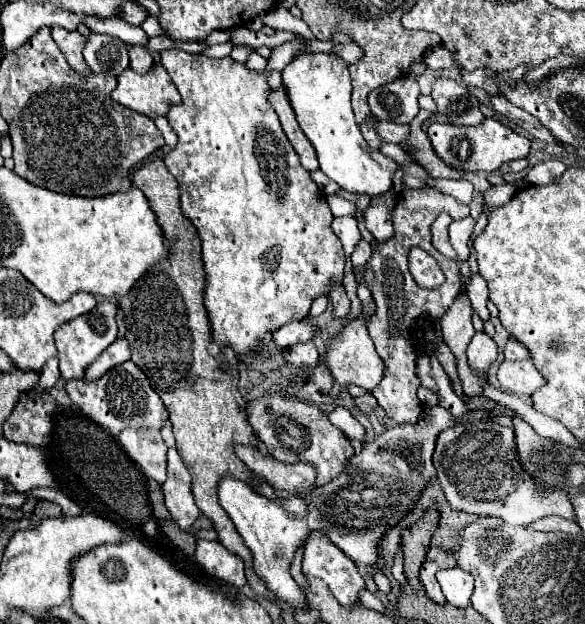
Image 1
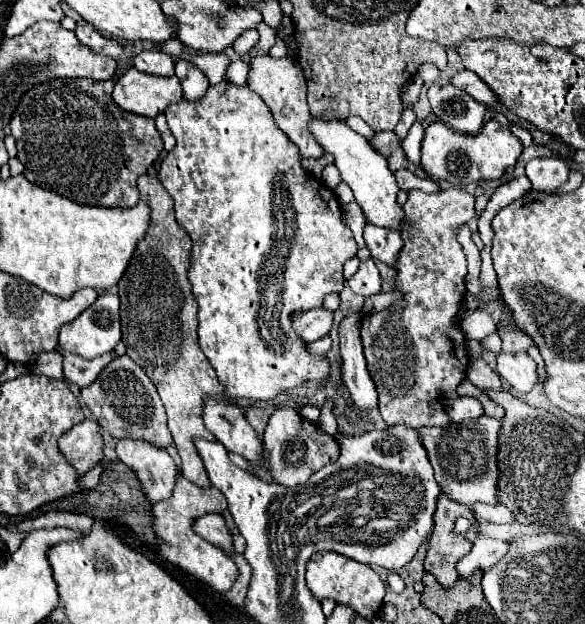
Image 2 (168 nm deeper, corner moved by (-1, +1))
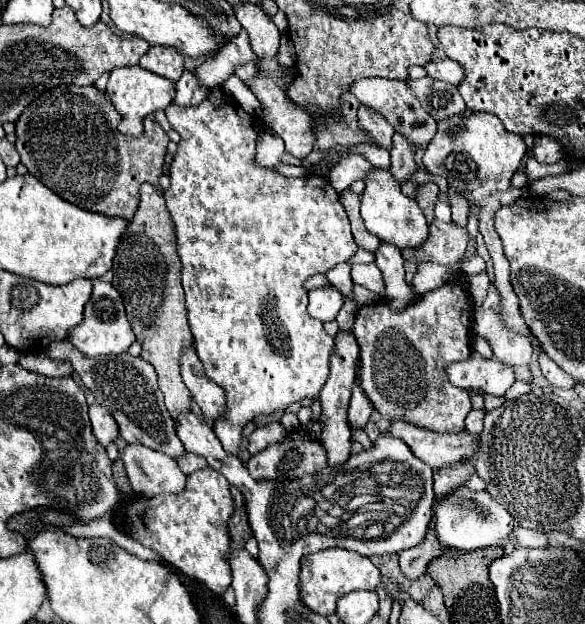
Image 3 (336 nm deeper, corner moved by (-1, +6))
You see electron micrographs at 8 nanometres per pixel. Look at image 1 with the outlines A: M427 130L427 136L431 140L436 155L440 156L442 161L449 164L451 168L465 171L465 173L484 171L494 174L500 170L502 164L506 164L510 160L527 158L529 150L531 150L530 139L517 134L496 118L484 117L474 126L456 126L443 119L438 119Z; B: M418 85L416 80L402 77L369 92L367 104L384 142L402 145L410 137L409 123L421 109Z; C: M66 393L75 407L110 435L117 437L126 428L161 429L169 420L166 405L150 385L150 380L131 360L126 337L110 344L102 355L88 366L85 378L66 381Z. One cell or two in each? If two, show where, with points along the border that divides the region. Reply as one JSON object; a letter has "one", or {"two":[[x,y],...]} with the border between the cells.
{"A":"one","B":{"two":[[376,120],[378,118],[395,123],[408,124]]},"C":{"two":[[130,359],[110,367],[95,379],[84,378]]}}

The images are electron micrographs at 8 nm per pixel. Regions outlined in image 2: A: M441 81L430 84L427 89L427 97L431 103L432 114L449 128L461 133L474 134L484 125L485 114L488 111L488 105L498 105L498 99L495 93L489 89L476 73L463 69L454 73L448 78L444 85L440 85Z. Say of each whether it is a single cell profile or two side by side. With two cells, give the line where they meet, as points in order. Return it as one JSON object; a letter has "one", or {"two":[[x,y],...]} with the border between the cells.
{"A":{"two":[[446,81],[462,88],[470,96],[486,106]]}}

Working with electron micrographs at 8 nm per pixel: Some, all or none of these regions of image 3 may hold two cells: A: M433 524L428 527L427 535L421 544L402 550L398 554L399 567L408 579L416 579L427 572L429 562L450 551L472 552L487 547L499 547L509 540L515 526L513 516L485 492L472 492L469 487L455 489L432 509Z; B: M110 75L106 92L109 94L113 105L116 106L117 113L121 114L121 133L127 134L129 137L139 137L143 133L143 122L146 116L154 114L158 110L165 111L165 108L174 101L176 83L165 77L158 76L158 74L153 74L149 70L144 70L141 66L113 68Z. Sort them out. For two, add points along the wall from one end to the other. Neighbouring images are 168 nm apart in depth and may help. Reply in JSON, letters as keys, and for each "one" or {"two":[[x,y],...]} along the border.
{"A":{"two":[[432,525],[437,540],[443,546],[449,546],[454,549]]},"B":"one"}

